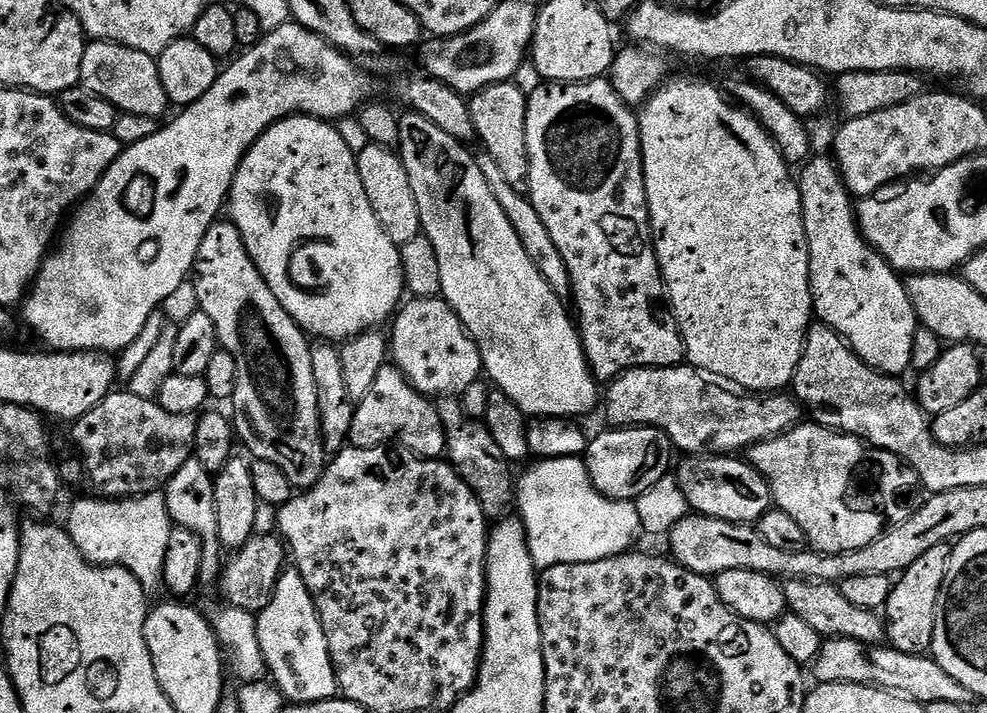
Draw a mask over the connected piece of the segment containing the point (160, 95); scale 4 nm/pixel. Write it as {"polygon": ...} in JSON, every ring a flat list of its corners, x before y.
{"polygon":[[92,40,82,54,82,74,80,84,88,92,98,98,110,102,116,107,117,113,129,112,135,116,163,117,163,112,170,108,170,101,159,77,157,57,146,54,142,50,134,50,130,46,115,44,109,40]]}

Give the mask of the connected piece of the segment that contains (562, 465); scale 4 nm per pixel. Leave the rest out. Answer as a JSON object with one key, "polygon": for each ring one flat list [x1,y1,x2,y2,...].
{"polygon":[[579,456,553,460,540,458,535,463,521,480,519,477,514,488,514,504,517,509,520,507,518,515,524,521,530,558,534,558,537,569,574,562,598,562,633,551,635,544,632,543,642,536,638,510,633,501,606,498,594,486,588,473,588,465]]}

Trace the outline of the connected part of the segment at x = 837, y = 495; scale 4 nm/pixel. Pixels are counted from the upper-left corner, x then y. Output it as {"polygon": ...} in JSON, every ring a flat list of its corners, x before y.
{"polygon":[[801,422,780,436,752,445,747,449,746,459,764,475,775,507,790,514,790,518,802,526,808,548,814,552,842,554,846,550,858,550,858,546,870,546,889,525,901,524,912,516,918,507,916,495,922,492,918,474,894,454,815,422]]}

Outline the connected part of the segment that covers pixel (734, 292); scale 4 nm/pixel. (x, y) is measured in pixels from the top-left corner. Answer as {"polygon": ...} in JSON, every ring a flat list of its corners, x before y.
{"polygon":[[671,80,661,84,644,101,639,109,638,119,648,220,652,223,652,242,656,249,656,261,660,263,660,274,666,285,670,311,676,317,680,337,684,340,687,363,709,377,719,378,729,385,737,384,732,386,748,394,779,393,791,385,798,370,798,362,804,353,804,339,808,336,809,327,814,320,812,279,808,277,808,235,797,177,785,162,780,147,773,142,768,131,757,122,751,112,743,107,733,106,729,97,725,93,724,97,708,80]]}

